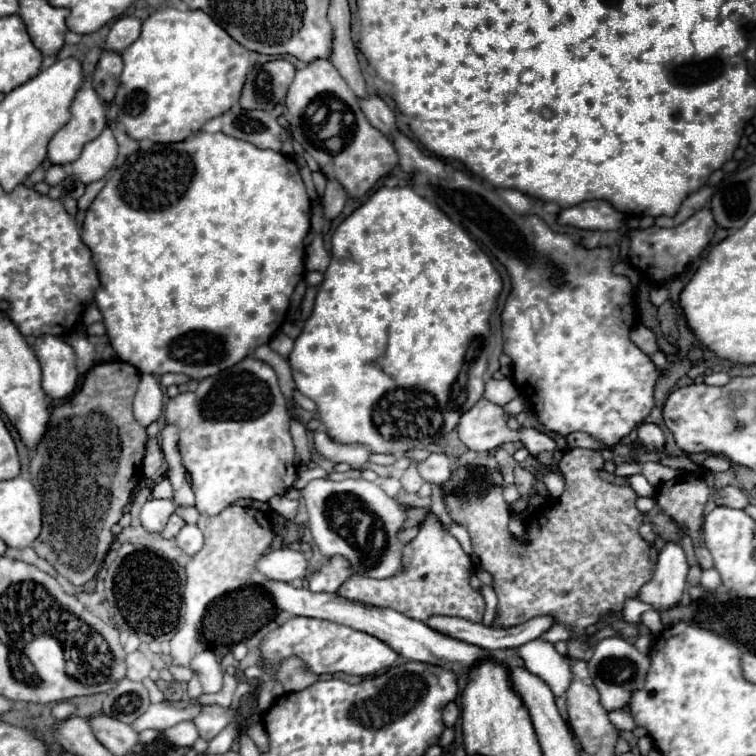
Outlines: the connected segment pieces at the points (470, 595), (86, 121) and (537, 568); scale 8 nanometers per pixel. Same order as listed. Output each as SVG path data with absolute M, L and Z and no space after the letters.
M429 515L425 525L421 527L419 535L403 547L403 569L389 577L389 579L371 579L363 575L351 575L339 587L341 591L355 591L355 601L375 607L389 607L395 609L411 619L427 621L433 615L447 615L447 617L461 617L473 623L483 621L485 613L485 599L483 595L469 585L469 577L475 567L471 567L471 557L461 549L459 541L443 531L439 519Z
M81 87L71 103L71 119L49 141L47 157L53 165L67 165L79 159L83 147L97 139L107 127L107 111L93 87Z
M579 447L565 451L559 463L559 469L565 475L565 491L551 505L551 509L535 511L533 521L529 521L525 527L525 541L519 541L509 533L509 505L501 495L501 487L493 485L485 495L471 495L467 505L461 503L461 493L443 497L451 519L469 531L473 541L473 553L479 557L481 567L493 575L493 589L499 597L499 605L491 627L513 627L533 617L549 615L555 619L555 623L571 627L573 641L589 641L587 627L597 625L603 619L625 639L639 635L639 625L625 621L621 617L621 611L625 601L635 599L641 587L649 583L653 575L647 541L639 535L643 515L635 507L637 495L631 487L617 487L597 477L601 465L603 457L597 451Z

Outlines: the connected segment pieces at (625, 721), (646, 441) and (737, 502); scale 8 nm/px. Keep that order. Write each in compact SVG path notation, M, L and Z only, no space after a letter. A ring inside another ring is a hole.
M611 711L611 713L609 713L609 721L615 725L615 729L617 729L619 733L623 733L623 731L633 731L633 727L635 727L633 717L631 717L629 713Z
M641 423L637 429L637 435L639 435L639 441L649 449L649 451L655 451L655 449L661 449L665 445L665 437L663 437L663 431L659 429L659 425L655 423Z
M727 487L727 489L717 489L717 505L727 505L735 509L743 509L749 503L749 497L745 491L737 487Z

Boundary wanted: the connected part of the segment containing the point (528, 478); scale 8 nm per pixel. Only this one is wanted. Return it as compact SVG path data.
M517 467L517 469L515 469L515 483L517 483L519 493L525 497L525 495L529 493L529 489L533 487L535 477L533 477L533 473L529 473L529 471L525 471L525 469Z

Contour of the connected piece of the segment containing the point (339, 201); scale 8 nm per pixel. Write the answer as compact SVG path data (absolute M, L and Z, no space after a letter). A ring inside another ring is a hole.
M327 181L327 189L323 195L323 209L325 209L325 219L335 219L343 211L343 205L347 201L345 191L339 187L335 181Z

